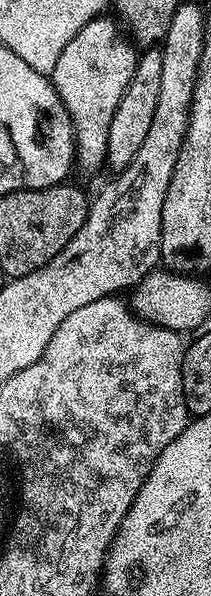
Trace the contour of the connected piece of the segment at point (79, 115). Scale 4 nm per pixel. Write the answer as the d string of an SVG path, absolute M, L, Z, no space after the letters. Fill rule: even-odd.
M101 17L82 25L82 29L74 33L74 41L70 41L66 49L62 49L62 57L58 57L58 65L54 65L50 73L52 85L56 88L66 113L70 113L72 118L72 128L76 134L75 166L79 170L81 167L88 175L105 166L106 133L110 133L110 117L114 117L114 109L118 109L118 101L122 101L122 93L126 93L126 85L130 85L130 77L138 58L137 52L128 48L129 36L122 30L121 24L115 18L112 19Z

